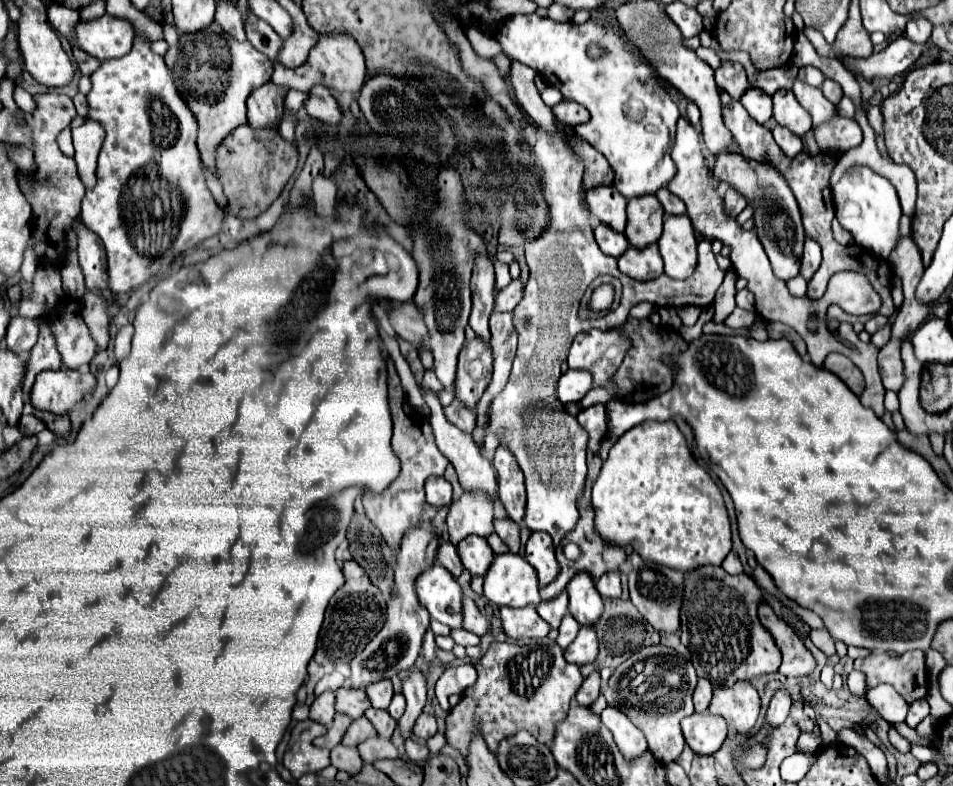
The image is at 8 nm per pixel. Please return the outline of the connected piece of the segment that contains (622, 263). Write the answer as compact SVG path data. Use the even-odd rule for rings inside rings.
M649 245L645 249L629 247L619 259L619 271L637 281L651 281L663 275L663 259L659 255L657 245Z

